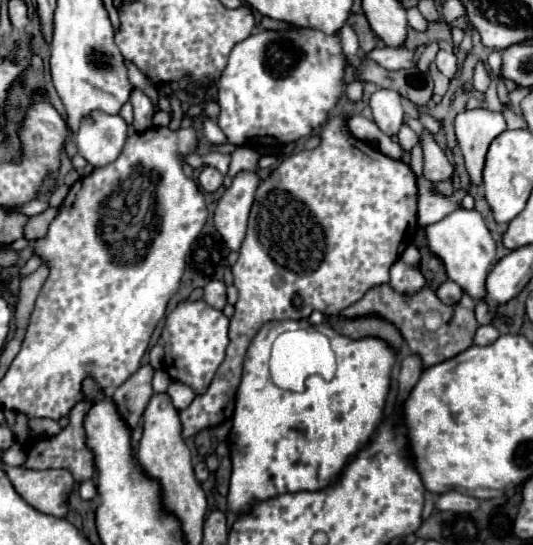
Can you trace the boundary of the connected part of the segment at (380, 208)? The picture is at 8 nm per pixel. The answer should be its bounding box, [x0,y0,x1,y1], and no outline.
[179,119,417,437]

